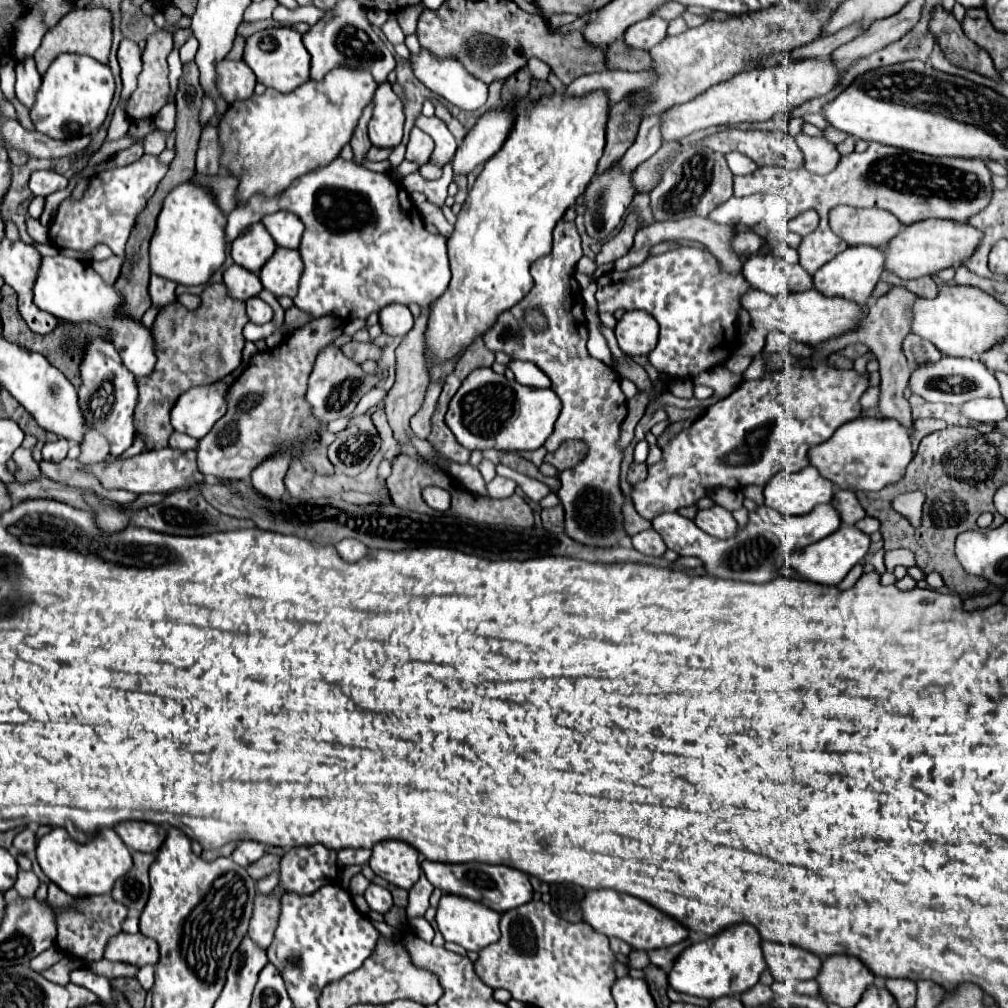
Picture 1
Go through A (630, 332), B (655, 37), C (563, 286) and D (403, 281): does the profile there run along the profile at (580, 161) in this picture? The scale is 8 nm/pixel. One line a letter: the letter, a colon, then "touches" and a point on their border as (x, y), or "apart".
A: apart
B: apart
C: touches (530, 275)
D: touches (450, 274)

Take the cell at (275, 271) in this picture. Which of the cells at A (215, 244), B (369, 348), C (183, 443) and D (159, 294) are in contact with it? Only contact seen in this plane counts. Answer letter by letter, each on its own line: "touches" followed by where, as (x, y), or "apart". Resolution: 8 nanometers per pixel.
A: apart
B: apart
C: apart
D: apart

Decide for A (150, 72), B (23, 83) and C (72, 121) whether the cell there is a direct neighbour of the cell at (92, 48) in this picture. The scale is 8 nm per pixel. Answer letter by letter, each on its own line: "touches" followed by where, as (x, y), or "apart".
A: apart
B: touches (36, 66)
C: touches (75, 53)

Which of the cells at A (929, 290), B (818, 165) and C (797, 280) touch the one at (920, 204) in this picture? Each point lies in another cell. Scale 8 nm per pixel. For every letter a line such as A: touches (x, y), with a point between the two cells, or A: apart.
A: apart
B: touches (823, 173)
C: touches (805, 270)

